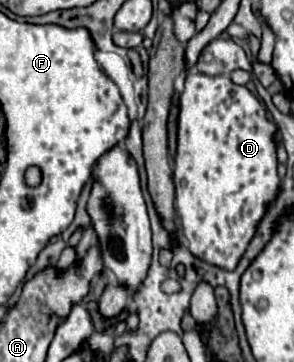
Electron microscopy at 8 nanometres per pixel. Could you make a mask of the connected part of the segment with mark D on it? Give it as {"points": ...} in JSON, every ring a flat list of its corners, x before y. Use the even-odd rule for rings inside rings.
{"points":[[188,74,186,76,186,84,184,84,184,92,180,96,180,114,178,114,178,154,175,155,173,170,175,184,175,207,178,216,180,216,180,224,182,224,182,240,188,246,188,250,192,254,196,254,196,258,210,262,214,266,226,268,226,270,234,270,238,260,242,258,248,242,252,240,252,234,256,234,256,222,260,222,260,218,264,216,264,208,266,204,278,194,278,172,276,172,276,144,274,144,274,132,276,132,276,124,270,122,266,118,266,110,260,104,260,100,246,88,246,86,238,86,234,84,228,76,208,76,208,74]]}

